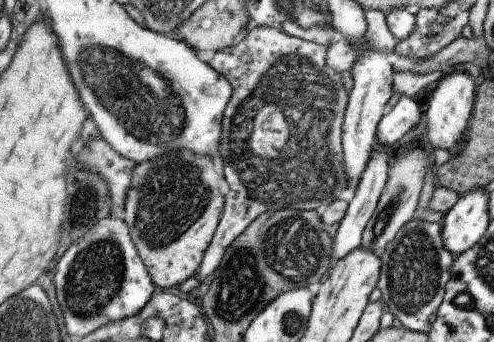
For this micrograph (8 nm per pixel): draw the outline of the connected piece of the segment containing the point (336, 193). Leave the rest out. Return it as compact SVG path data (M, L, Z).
M263 26L246 33L244 40L227 49L218 51L209 63L225 77L228 77L231 85L234 87L234 95L231 96L231 101L227 104L226 113L222 121L222 149L220 166L225 173L225 183L227 189L226 207L220 221L218 231L215 232L214 239L207 247L205 255L203 255L203 263L198 269L197 276L200 281L205 281L213 271L217 271L221 265L227 249L230 245L265 212L274 212L285 208L295 208L298 210L318 210L321 211L329 207L335 200L339 200L348 196L349 178L344 168L346 160L342 135L344 132L344 121L350 100L350 92L347 93L343 81L341 81L341 72L332 68L327 63L327 54L329 48L326 45L304 40L295 36L290 36L283 32L280 28L273 26Z

